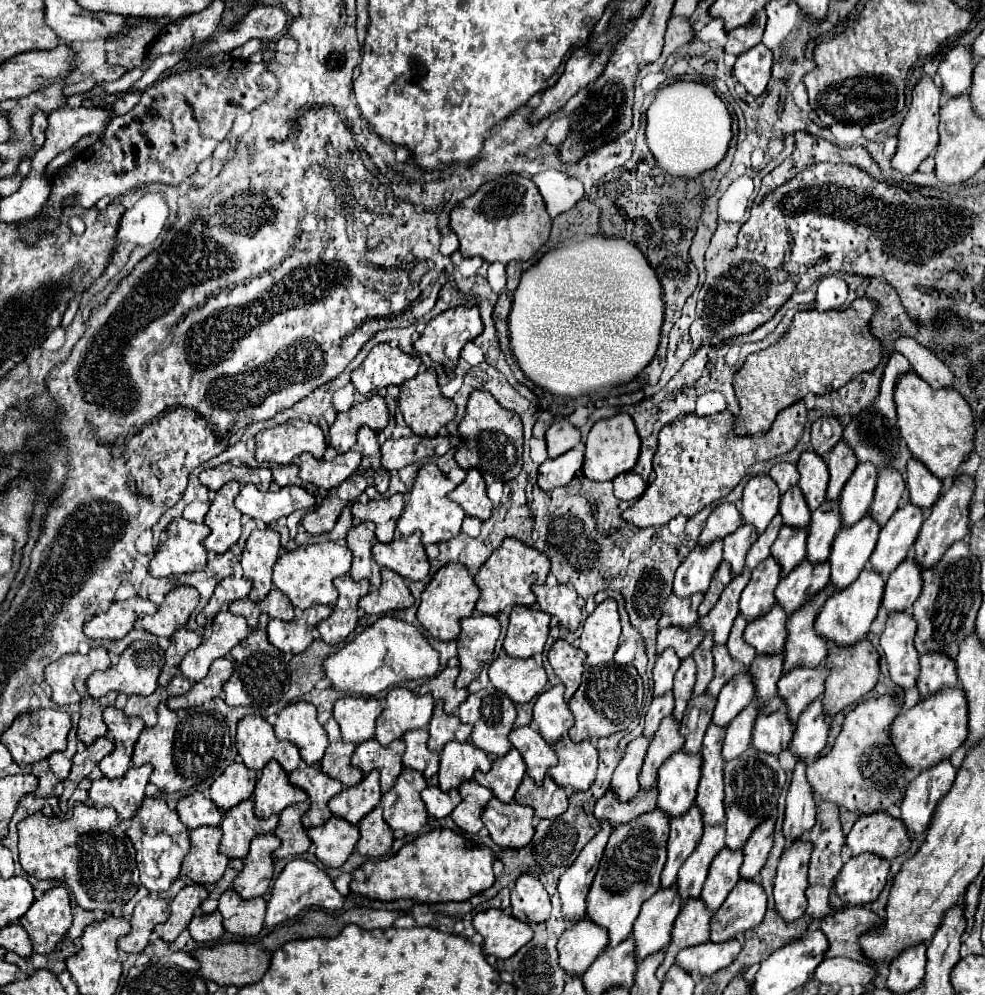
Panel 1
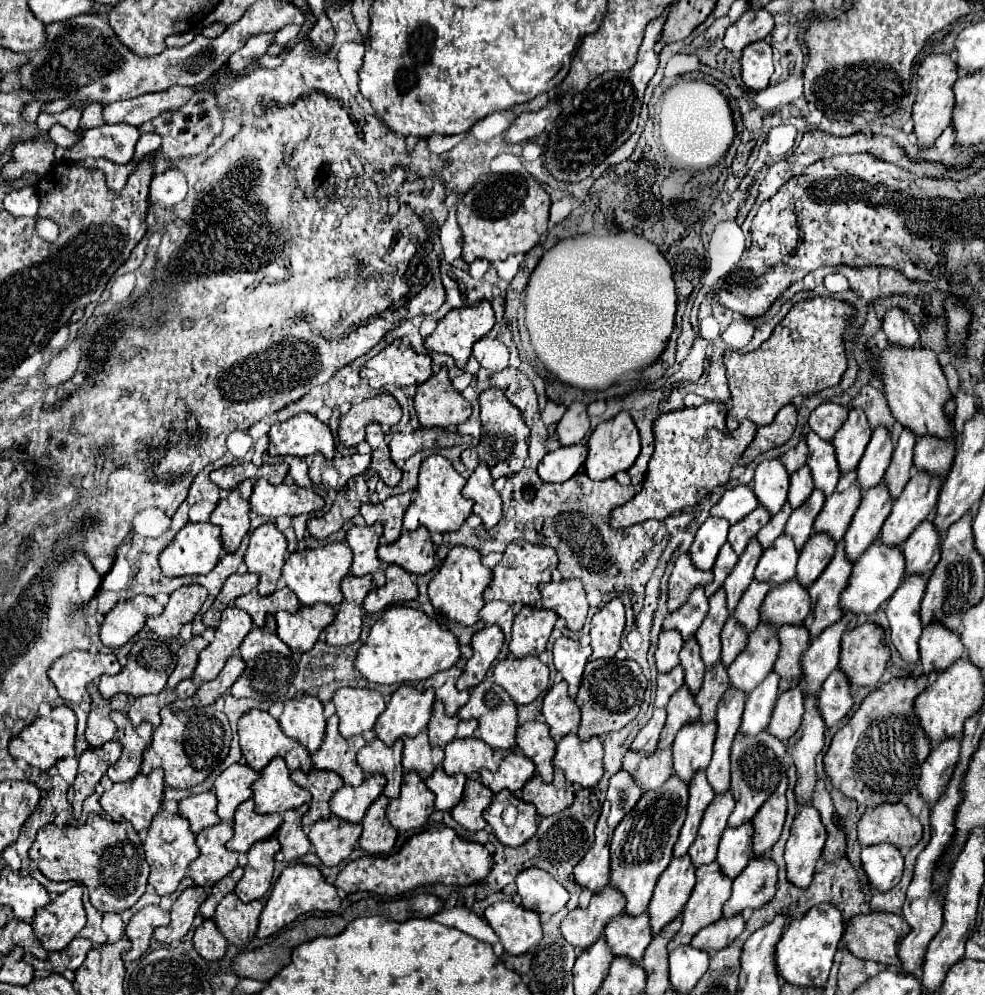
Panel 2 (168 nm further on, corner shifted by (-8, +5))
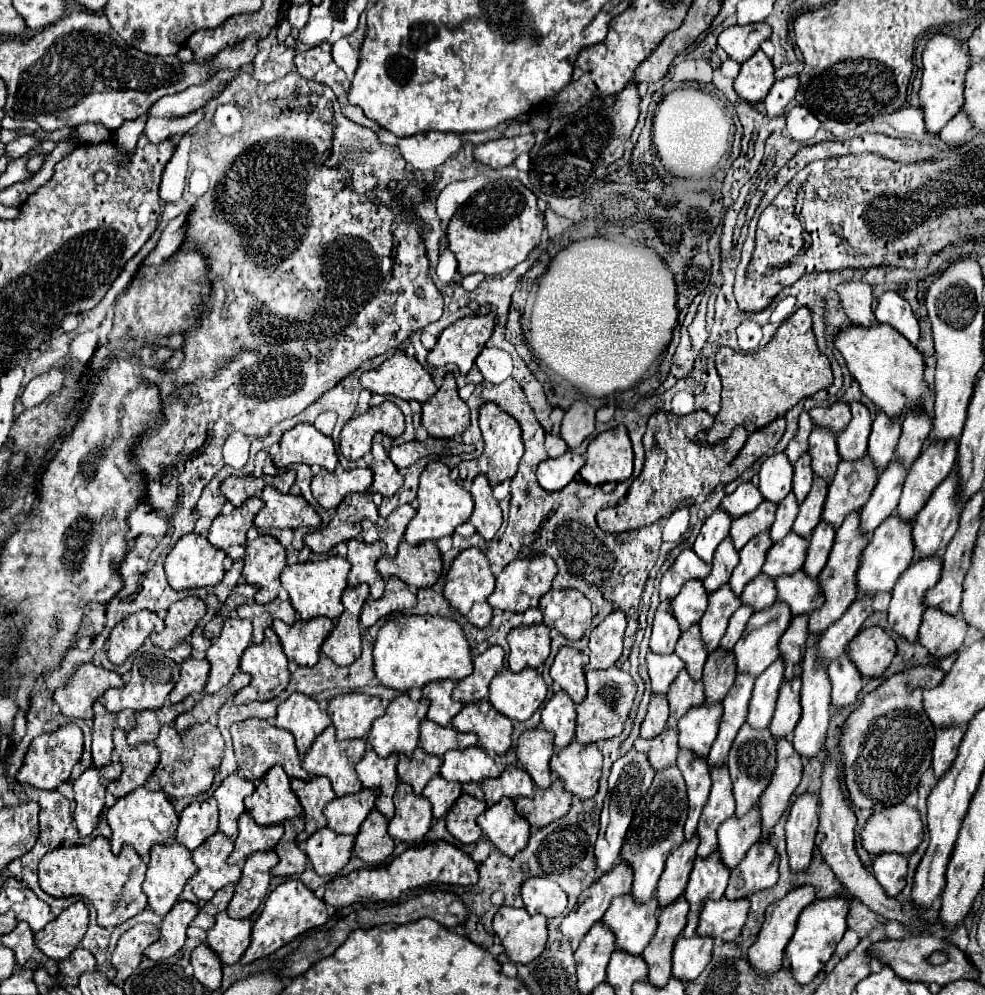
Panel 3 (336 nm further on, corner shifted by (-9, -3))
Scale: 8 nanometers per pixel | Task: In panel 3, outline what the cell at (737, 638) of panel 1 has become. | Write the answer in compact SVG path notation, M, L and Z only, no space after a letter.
M760 572L742 592L742 604L752 606L756 612L762 608L768 608L770 604L776 602L776 588L774 588L774 580L770 576L764 576L764 572Z

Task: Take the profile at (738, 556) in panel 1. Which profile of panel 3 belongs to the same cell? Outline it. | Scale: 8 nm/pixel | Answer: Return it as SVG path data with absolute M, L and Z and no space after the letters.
M764 500L754 512L734 518L732 528L730 528L730 538L736 550L740 550L756 534L766 532L774 522L774 512L776 512L776 504L772 504L770 500Z

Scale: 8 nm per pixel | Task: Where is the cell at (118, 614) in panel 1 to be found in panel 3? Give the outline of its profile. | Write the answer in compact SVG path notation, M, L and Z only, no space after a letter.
M144 610L124 618L110 634L110 648L106 652L108 660L116 666L126 662L126 658L136 652L152 632L160 630L164 630L164 620L156 618L154 612Z

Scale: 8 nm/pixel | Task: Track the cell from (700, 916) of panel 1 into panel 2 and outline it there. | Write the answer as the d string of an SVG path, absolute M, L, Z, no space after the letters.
M711 862L697 868L697 884L683 910L683 926L669 942L669 952L687 946L691 938L705 926L721 918L721 908L731 896L731 880L721 876L719 864Z

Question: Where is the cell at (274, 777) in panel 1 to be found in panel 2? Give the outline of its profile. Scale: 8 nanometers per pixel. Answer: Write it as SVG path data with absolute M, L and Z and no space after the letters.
M273 758L257 782L253 782L253 800L257 814L283 814L311 802L311 792L299 788L291 778L283 758Z

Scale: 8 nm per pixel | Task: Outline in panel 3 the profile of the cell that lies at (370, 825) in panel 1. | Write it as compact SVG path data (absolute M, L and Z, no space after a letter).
M372 810L364 824L360 826L360 832L354 840L354 852L360 860L366 864L380 864L390 858L394 850L394 840L386 832L388 818L380 814L378 810Z

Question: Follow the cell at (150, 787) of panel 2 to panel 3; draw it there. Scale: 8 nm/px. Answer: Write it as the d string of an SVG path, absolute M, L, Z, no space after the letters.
M144 786L136 788L128 796L120 798L114 808L108 810L106 814L108 824L112 828L112 838L110 846L112 852L118 856L124 844L130 844L140 856L150 854L152 846L156 844L170 844L176 840L176 826L178 826L178 816L174 812L174 806L166 798L164 792L150 792Z

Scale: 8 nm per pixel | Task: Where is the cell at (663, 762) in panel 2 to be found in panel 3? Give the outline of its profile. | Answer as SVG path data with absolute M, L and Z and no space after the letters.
M664 728L664 732L660 732L660 736L654 736L652 740L636 738L634 748L638 752L648 754L648 760L654 766L654 770L674 766L678 754L678 728Z

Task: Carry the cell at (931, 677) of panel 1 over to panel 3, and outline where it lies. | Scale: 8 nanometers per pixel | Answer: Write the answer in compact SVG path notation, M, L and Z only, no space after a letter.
M926 608L918 642L926 646L934 658L942 658L964 648L966 628L968 624L964 624L964 616L960 616L960 612L956 616L948 616L946 612L940 612L940 608Z

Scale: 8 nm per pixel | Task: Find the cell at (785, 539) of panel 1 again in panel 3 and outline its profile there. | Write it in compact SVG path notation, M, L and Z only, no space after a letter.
M816 476L812 490L808 492L806 500L800 504L800 512L798 512L798 516L794 520L794 528L792 528L796 534L800 534L806 540L812 536L812 530L820 522L826 494L828 494L828 484L820 476Z

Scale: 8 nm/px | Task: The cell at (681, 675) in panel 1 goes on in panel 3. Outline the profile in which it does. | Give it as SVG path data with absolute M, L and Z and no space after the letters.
M692 624L692 628L684 630L680 640L676 642L676 650L674 650L686 664L686 670L690 672L690 676L694 680L702 678L702 668L706 664L706 656L708 650L704 648L704 640L700 636L700 626Z

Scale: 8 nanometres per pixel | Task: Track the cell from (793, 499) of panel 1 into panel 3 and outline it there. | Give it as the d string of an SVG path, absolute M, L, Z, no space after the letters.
M808 452L802 456L802 460L798 460L794 464L794 484L792 484L792 492L796 494L798 502L804 502L806 494L810 492L812 488L812 478L814 478L814 472L810 468L810 456Z

